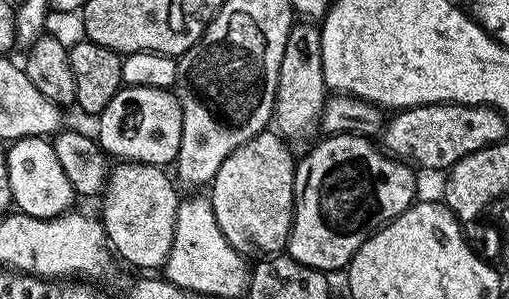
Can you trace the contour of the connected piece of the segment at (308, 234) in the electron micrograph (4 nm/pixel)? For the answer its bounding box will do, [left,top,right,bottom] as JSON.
[286,133,416,273]

